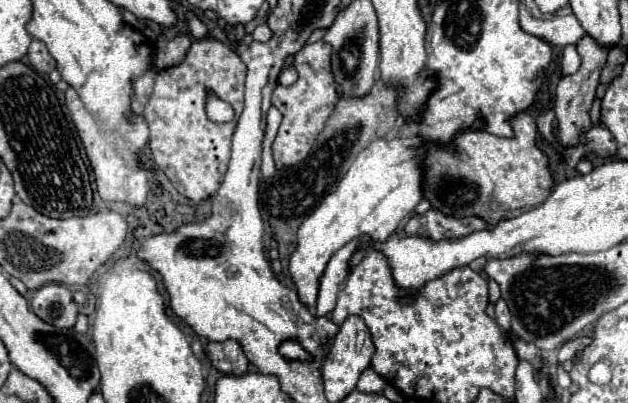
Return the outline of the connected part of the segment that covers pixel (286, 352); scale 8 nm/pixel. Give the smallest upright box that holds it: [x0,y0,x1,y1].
[278,339,312,361]

